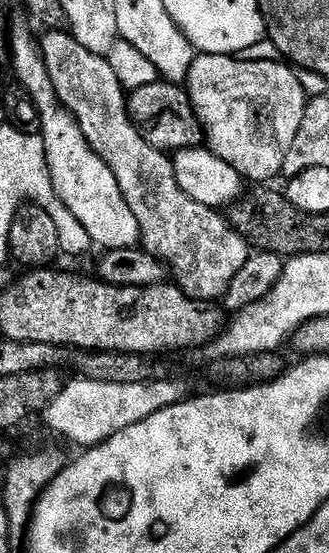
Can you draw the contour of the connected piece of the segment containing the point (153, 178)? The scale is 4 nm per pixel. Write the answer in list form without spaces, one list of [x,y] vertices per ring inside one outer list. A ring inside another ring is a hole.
[[[46,32],[41,36],[43,37],[40,38],[42,60],[52,82],[54,95],[58,98],[61,109],[66,110],[78,123],[79,131],[86,138],[91,149],[112,172],[126,206],[136,216],[138,227],[142,229],[141,241],[145,249],[168,267],[173,281],[187,298],[193,298],[199,304],[207,304],[206,302],[212,301],[213,298],[221,299],[236,276],[236,272],[240,272],[244,264],[250,261],[251,243],[240,237],[225,217],[196,205],[178,187],[173,161],[165,153],[153,150],[130,121],[130,114],[126,110],[127,95],[109,61],[85,50],[69,33]]]

